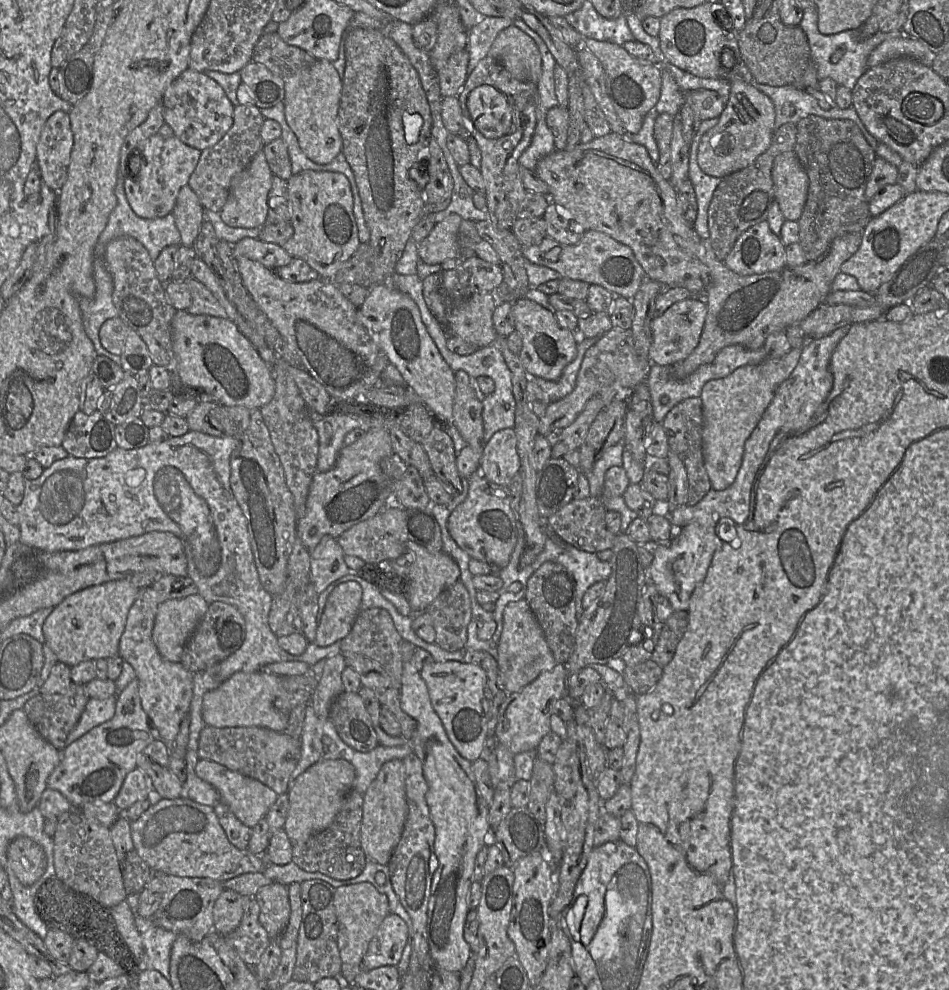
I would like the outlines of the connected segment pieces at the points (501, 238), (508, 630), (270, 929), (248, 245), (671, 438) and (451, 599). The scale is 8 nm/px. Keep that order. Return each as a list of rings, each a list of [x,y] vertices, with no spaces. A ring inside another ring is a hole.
[[[490,220],[477,221],[476,228],[480,237],[487,241],[497,252],[502,269],[503,282],[515,298],[525,297],[531,287],[525,270],[522,245],[511,230],[500,229]]]
[[[525,598],[509,602],[503,611],[503,629],[497,646],[499,669],[505,676],[504,690],[510,694],[520,691],[557,662],[546,642],[545,635]]]
[[[270,883],[260,888],[253,898],[257,901],[260,913],[259,922],[272,940],[276,940],[286,929],[290,917],[290,902],[288,885],[281,883]]]
[[[244,238],[233,245],[234,257],[244,256],[270,270],[277,270],[293,259],[281,246],[258,238]]]
[[[700,397],[687,398],[675,405],[661,422],[664,428],[669,448],[684,464],[688,479],[688,494],[686,505],[695,506],[711,489],[711,483],[705,468],[702,451],[703,413]]]
[[[460,579],[444,589],[426,611],[435,629],[434,643],[449,652],[466,650],[472,608],[469,592]]]

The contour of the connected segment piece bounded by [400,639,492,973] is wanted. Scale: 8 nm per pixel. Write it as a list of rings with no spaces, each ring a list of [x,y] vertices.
[[[402,639],[400,651],[403,662],[403,672],[400,687],[400,705],[402,710],[416,720],[417,728],[411,739],[413,752],[422,763],[423,774],[428,790],[426,803],[429,808],[430,818],[435,828],[434,852],[438,859],[438,867],[432,877],[431,891],[427,908],[426,935],[429,946],[429,955],[434,969],[442,969],[460,973],[472,957],[469,944],[464,940],[463,932],[468,907],[468,893],[471,886],[471,876],[478,852],[490,842],[492,833],[489,822],[489,806],[481,798],[476,786],[475,776],[472,772],[472,762],[463,758],[449,740],[443,724],[435,712],[427,685],[414,665],[412,657],[416,646]]]

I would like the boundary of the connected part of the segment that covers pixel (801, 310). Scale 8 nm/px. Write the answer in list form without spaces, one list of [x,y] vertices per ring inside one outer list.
[[[848,233],[835,238],[827,254],[819,261],[742,276],[730,270],[716,256],[710,239],[702,239],[698,258],[709,269],[706,291],[708,312],[697,347],[688,357],[671,366],[672,376],[686,378],[700,366],[712,363],[718,352],[726,346],[738,344],[750,350],[760,349],[770,334],[800,324],[824,303],[841,265],[859,249],[861,241],[862,233]]]

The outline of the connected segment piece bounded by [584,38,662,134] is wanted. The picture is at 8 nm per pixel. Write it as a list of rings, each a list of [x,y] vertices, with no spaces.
[[[586,38],[584,47],[600,61],[604,71],[605,91],[615,112],[628,133],[641,130],[643,119],[655,106],[661,93],[661,67],[658,64],[642,62],[631,56],[623,46],[608,41]]]

